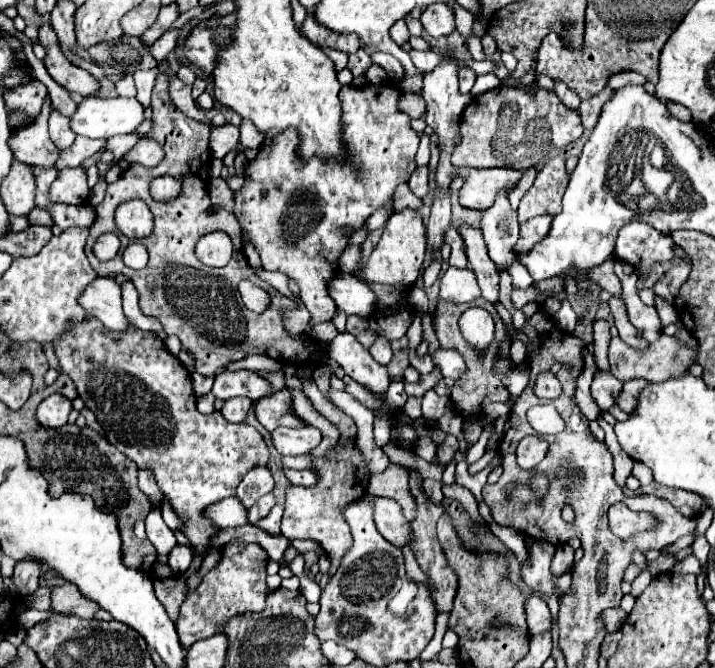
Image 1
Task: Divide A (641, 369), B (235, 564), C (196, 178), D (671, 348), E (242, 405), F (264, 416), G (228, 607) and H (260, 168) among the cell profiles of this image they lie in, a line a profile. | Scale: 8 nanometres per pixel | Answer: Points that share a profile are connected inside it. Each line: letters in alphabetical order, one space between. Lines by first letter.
A D
B G
C
E
F
H

